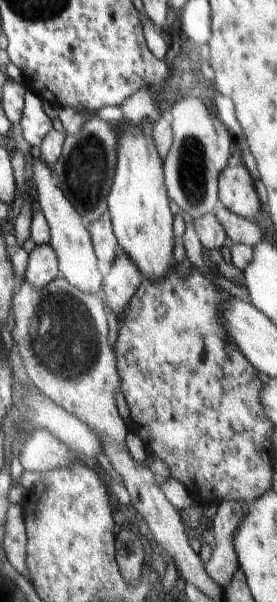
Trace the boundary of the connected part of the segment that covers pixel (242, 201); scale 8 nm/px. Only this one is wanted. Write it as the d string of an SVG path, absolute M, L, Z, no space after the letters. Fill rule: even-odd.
M244 165L227 167L218 178L218 202L228 211L252 221L261 205L254 180Z

